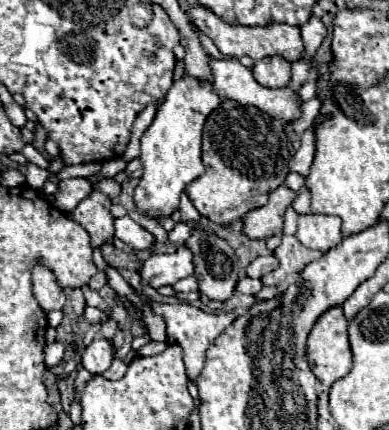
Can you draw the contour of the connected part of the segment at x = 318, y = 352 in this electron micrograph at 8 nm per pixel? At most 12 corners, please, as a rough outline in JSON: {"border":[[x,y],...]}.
{"border":[[328,309],[308,337],[308,363],[324,387],[352,369],[348,321]]}

